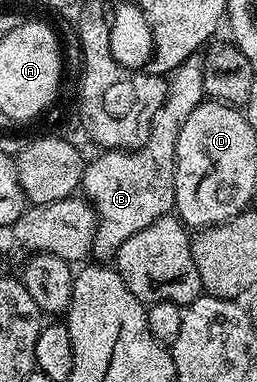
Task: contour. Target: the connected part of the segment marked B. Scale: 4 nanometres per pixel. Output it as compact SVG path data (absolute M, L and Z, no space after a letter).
M200 55L188 56L183 64L180 64L168 77L169 89L165 95L165 101L159 110L155 110L155 118L151 122L151 130L147 142L142 148L132 150L105 150L94 160L85 165L85 172L81 176L80 191L84 199L95 206L97 213L97 229L93 239L92 255L98 261L105 262L116 257L119 246L131 238L131 234L139 234L139 230L151 226L159 218L170 215L175 208L175 166L177 165L177 139L183 122L187 122L187 114L195 110L202 100L206 99L203 86L203 63Z

